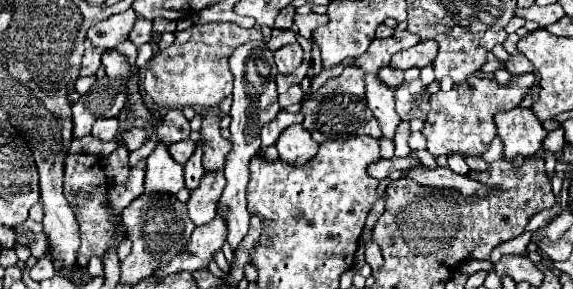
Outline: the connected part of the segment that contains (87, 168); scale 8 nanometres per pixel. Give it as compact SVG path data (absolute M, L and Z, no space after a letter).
M72 153L66 157L66 173L64 173L64 195L70 207L76 213L76 221L80 223L80 247L76 261L86 267L90 257L104 257L110 247L118 247L126 239L126 227L118 225L118 219L106 209L108 181L102 169L102 161L96 155L88 153Z

